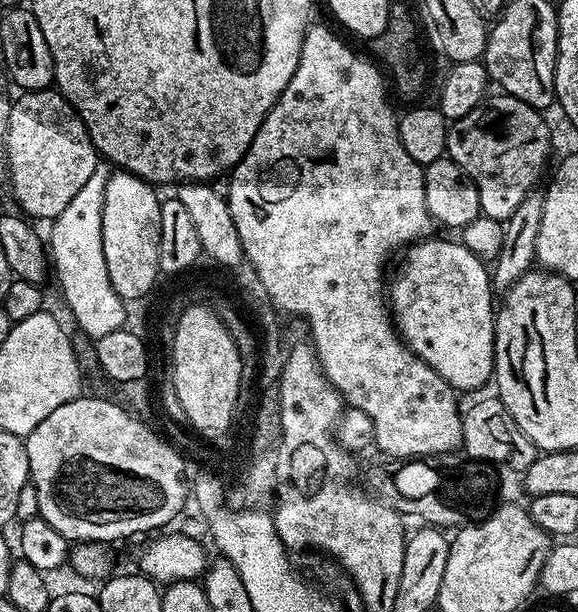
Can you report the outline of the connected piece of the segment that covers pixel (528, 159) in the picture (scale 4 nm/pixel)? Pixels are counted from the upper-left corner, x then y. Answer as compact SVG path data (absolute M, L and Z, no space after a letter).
M492 95L448 127L446 155L473 178L479 191L480 213L490 220L506 222L529 193L536 191L535 183L542 178L543 171L544 176L548 171L551 128L543 121L540 109L521 102L521 98L498 95Z

